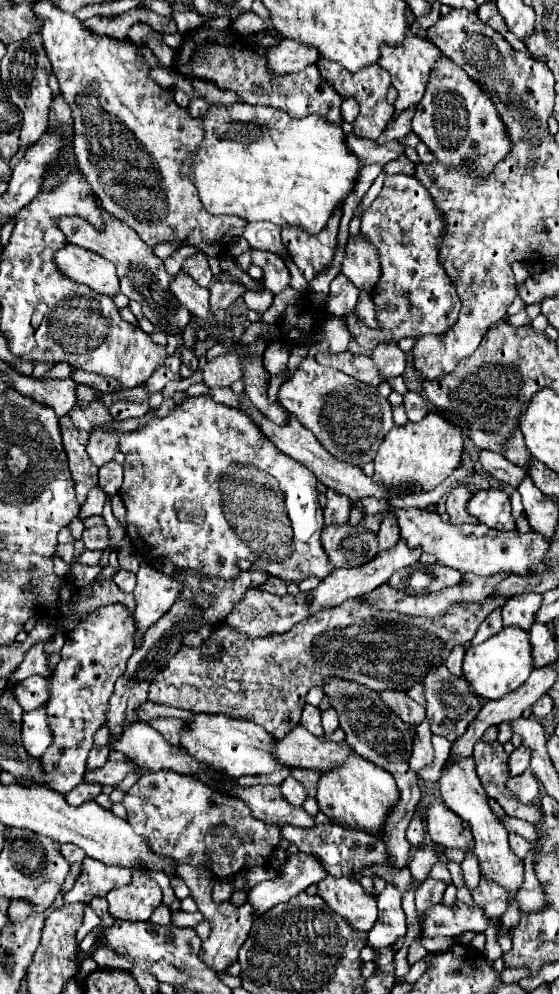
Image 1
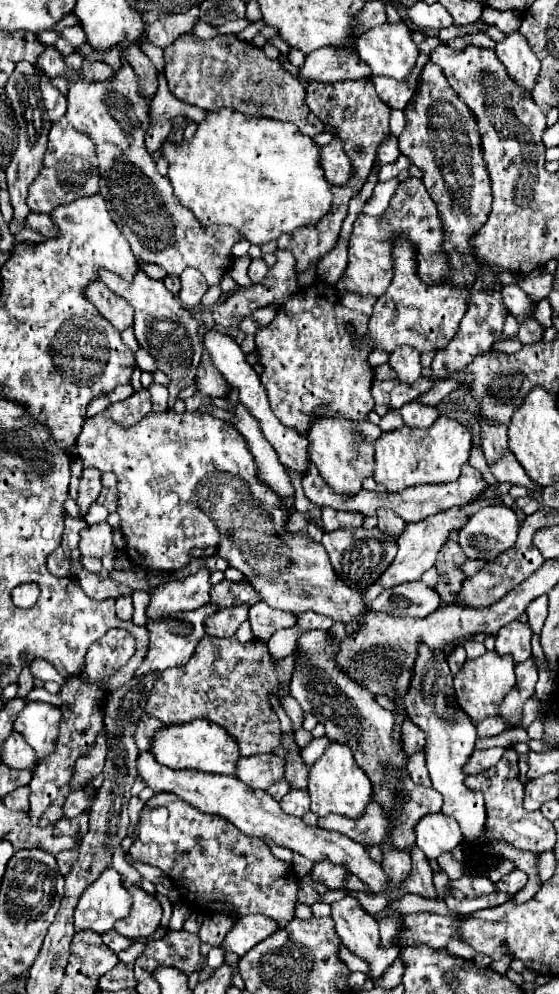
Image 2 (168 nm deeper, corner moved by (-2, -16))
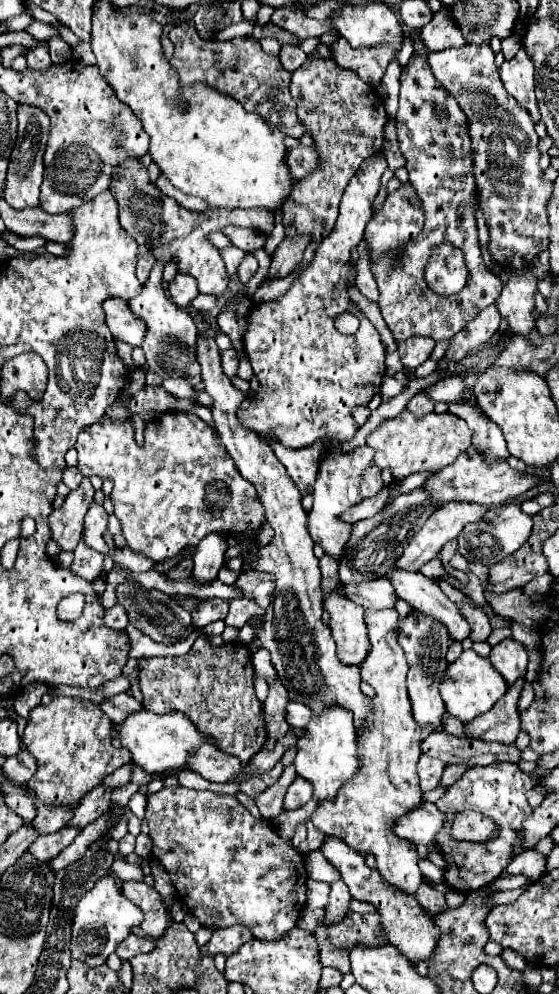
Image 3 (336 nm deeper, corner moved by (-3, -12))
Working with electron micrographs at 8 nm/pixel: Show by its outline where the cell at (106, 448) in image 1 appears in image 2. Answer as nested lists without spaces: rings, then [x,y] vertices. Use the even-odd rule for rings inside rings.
[[[95,468],[83,470],[81,482],[79,482],[79,496],[77,496],[77,506],[79,506],[79,516],[85,518],[89,506],[97,500],[101,492],[101,472]]]

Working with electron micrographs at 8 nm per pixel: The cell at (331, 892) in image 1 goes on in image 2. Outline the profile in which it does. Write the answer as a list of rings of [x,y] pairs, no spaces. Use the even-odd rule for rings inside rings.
[[[345,896],[341,902],[331,906],[331,918],[335,922],[335,932],[339,934],[341,942],[361,960],[365,960],[369,964],[369,976],[371,978],[379,978],[385,974],[385,968],[391,966],[391,962],[395,962],[395,958],[399,956],[397,948],[383,948],[381,940],[379,940],[379,924],[361,908],[359,900],[353,896]]]

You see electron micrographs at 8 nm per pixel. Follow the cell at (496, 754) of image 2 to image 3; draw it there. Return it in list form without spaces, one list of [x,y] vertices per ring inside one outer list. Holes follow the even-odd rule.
[[[452,764],[452,766],[446,766],[440,784],[444,784],[444,786],[452,786],[456,780],[462,778],[462,774],[464,774],[468,768],[470,768],[468,764]]]

